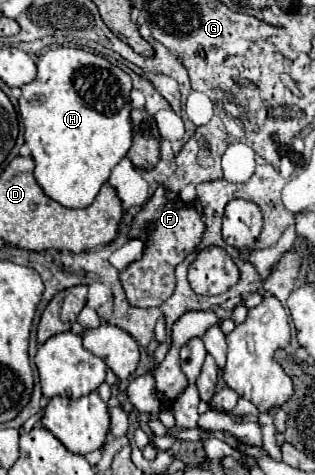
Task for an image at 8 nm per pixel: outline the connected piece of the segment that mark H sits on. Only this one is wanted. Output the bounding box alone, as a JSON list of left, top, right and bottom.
[20,48,132,208]

